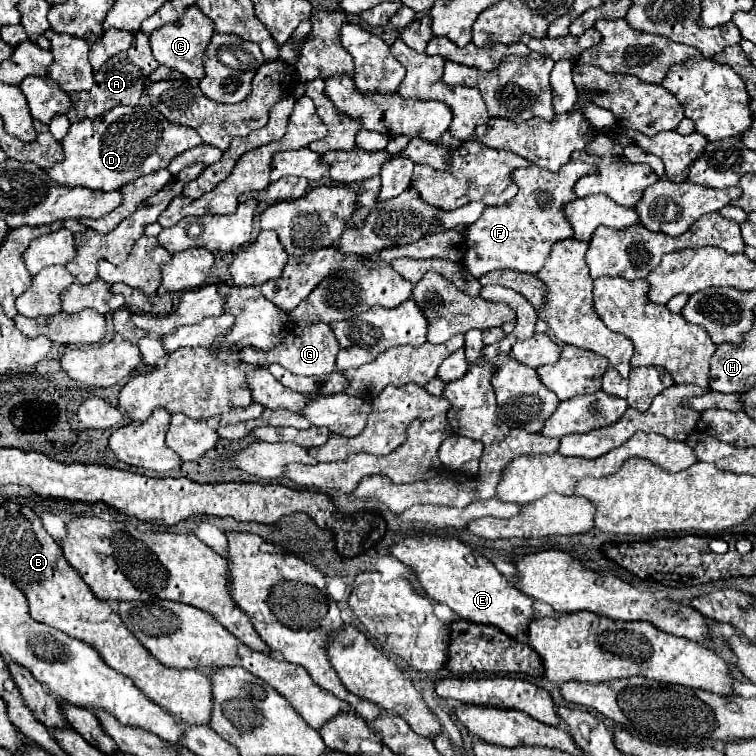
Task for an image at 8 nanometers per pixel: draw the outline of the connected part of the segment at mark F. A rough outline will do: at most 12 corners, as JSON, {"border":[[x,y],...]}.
{"border":[[593,167],[515,169],[517,195],[469,225],[465,265],[541,271],[573,235],[563,205]]}

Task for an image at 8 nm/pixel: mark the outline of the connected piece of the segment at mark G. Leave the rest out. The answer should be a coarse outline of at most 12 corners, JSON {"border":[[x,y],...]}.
{"border":[[294,325],[271,351],[243,347],[241,361],[279,363],[295,375],[335,371],[329,325]]}

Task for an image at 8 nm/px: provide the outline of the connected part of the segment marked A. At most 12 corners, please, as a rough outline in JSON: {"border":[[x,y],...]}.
{"border":[[145,33],[111,57],[89,91],[71,93],[71,123],[139,105],[159,67]]}

